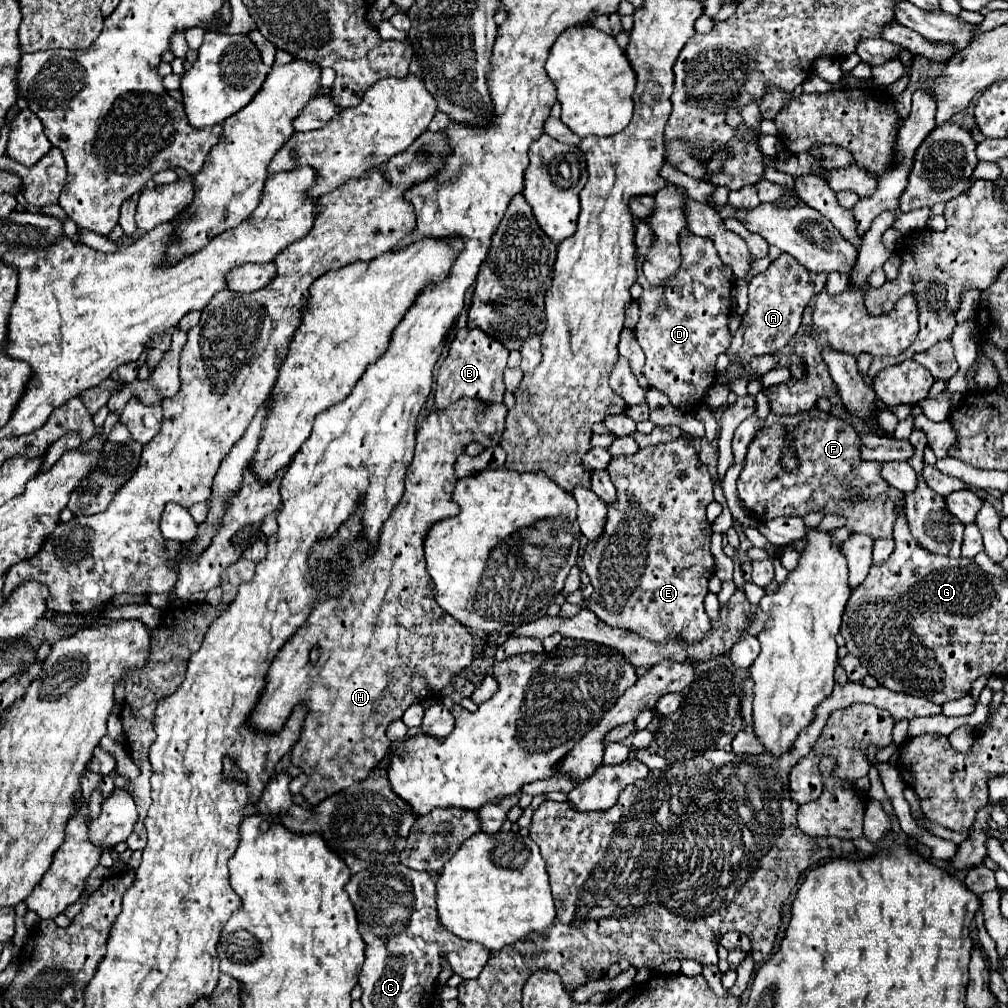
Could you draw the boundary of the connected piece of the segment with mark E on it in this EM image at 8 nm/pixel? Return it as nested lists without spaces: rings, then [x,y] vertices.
[[[675,438],[667,444],[641,448],[637,454],[631,456],[617,456],[615,460],[609,462],[607,472],[611,474],[611,480],[617,488],[617,500],[607,504],[607,526],[603,530],[603,538],[599,538],[599,542],[587,542],[585,546],[583,568],[589,574],[591,584],[595,588],[593,594],[589,596],[589,610],[593,610],[605,624],[633,630],[651,642],[667,642],[667,638],[683,638],[683,642],[701,642],[711,632],[711,620],[703,610],[703,598],[709,592],[707,582],[715,574],[715,556],[711,554],[711,522],[705,516],[705,506],[713,500],[713,478],[707,472],[707,466],[697,458],[691,440]]]

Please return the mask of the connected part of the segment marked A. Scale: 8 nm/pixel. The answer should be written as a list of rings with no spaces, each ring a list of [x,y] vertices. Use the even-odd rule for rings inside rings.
[[[781,254],[777,260],[769,264],[765,272],[753,276],[749,284],[749,308],[743,314],[743,326],[745,326],[743,346],[733,360],[751,362],[751,358],[755,356],[771,354],[785,348],[797,334],[797,328],[801,324],[801,314],[807,302],[811,300],[813,294],[819,294],[819,290],[823,290],[825,280],[827,274],[811,274],[789,254]]]

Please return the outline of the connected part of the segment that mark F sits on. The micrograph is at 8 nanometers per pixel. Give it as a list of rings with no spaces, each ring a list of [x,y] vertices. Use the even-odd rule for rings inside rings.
[[[829,414],[825,420],[809,418],[797,426],[771,424],[761,428],[751,442],[747,462],[737,480],[737,494],[757,522],[767,522],[777,516],[805,518],[809,512],[823,512],[845,518],[845,528],[853,534],[857,532],[871,538],[893,538],[893,524],[897,518],[897,508],[903,504],[903,492],[895,490],[887,480],[883,480],[881,468],[883,462],[863,462],[863,458],[859,458],[859,436],[841,418]],[[787,446],[793,446],[797,458],[797,466],[791,472],[785,472],[781,464]]]

